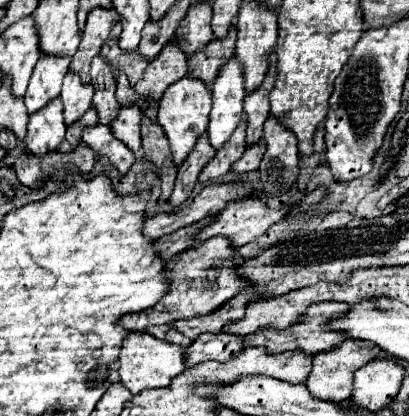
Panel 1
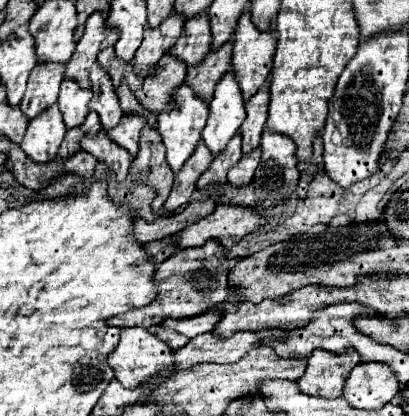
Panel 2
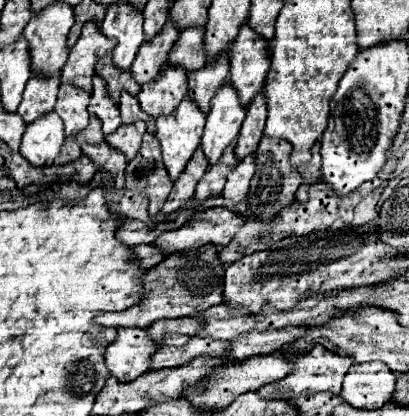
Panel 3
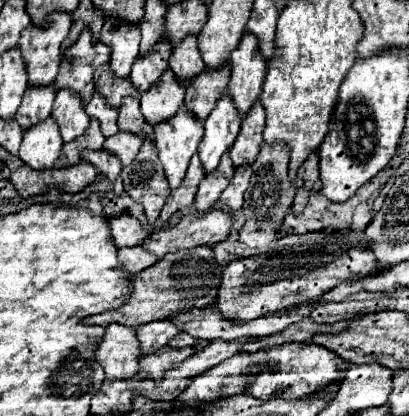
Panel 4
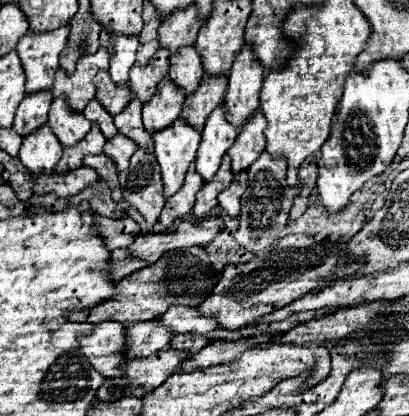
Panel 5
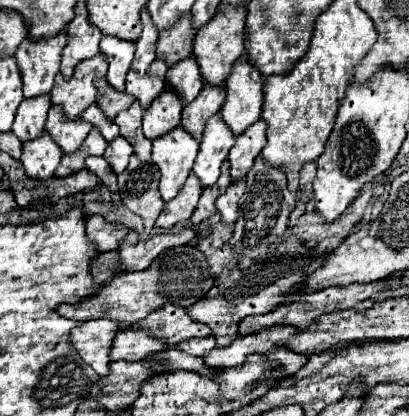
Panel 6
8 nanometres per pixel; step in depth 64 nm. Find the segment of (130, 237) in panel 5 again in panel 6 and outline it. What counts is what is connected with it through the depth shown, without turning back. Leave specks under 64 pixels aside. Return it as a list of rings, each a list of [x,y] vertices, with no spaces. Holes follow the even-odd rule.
[[[94,214],[86,222],[86,232],[88,232],[88,238],[96,242],[100,252],[108,252],[108,250],[116,250],[122,244],[130,228],[116,222],[106,222],[100,214]]]

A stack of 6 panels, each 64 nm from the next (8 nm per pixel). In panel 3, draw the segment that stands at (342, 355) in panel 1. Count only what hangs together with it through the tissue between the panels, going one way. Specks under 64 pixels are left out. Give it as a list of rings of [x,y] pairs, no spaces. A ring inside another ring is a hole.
[[[312,348],[312,352],[308,352],[308,356],[292,356],[288,352],[282,352],[288,360],[292,360],[292,364],[296,364],[296,372],[292,372],[292,376],[286,376],[284,380],[272,382],[266,388],[260,388],[258,394],[264,396],[266,400],[274,400],[274,398],[282,398],[288,396],[290,392],[294,394],[316,394],[316,392],[330,392],[330,394],[338,394],[342,388],[342,380],[348,372],[348,368],[354,364],[352,358],[342,358],[336,356],[332,352],[328,352],[326,348]]]

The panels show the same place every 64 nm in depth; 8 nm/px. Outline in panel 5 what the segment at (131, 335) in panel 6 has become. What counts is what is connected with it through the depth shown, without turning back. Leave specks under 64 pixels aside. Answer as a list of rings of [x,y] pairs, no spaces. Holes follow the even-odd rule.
[[[158,320],[144,322],[144,324],[132,324],[128,328],[128,358],[144,358],[150,354],[156,354],[158,350],[166,348],[172,338],[172,330]]]

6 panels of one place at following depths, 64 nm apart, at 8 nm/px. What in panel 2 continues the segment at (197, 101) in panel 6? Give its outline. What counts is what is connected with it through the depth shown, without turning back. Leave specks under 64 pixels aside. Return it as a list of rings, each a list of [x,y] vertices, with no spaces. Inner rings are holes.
[[[228,40],[220,48],[210,50],[200,64],[188,66],[186,82],[206,102],[210,102],[210,98],[212,98],[212,92],[214,92],[216,82],[224,76],[224,72],[228,72],[232,68],[230,66],[230,60],[232,60],[232,44],[234,44],[234,40]]]

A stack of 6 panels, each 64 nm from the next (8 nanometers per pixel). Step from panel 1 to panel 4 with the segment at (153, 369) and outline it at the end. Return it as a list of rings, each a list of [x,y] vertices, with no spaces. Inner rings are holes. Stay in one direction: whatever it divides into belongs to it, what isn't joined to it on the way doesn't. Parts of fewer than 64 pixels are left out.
[[[110,324],[96,350],[96,360],[102,364],[108,378],[128,380],[138,374],[140,342],[136,338],[136,328]]]

